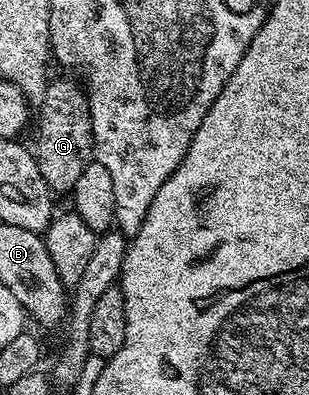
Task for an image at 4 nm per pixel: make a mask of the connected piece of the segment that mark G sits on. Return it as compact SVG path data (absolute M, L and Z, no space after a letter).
M48 80L43 100L38 102L39 134L35 137L35 162L52 194L70 194L77 178L95 156L95 136L84 86L78 80Z

